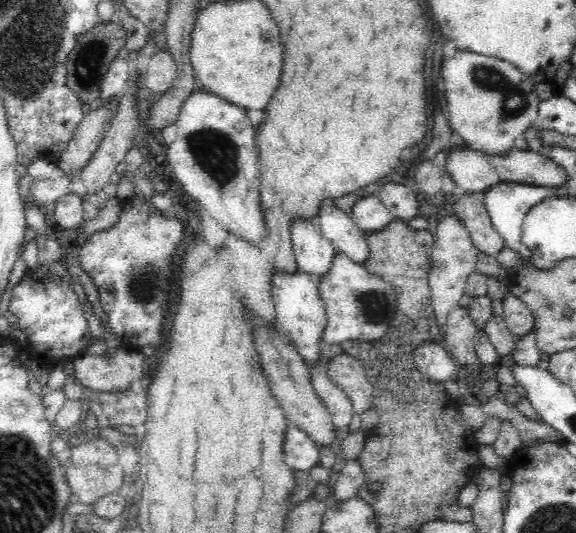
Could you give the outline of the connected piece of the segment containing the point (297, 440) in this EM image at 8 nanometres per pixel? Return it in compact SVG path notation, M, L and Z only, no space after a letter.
M286 427L282 449L286 464L294 471L308 472L319 465L317 444L299 427Z

